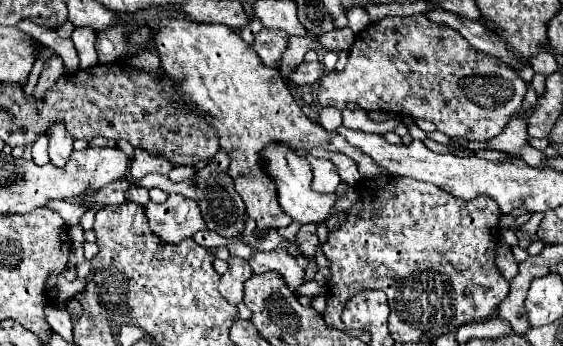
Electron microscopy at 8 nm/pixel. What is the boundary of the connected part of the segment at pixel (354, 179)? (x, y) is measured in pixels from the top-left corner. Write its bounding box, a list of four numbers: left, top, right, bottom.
[309,148,360,186]

